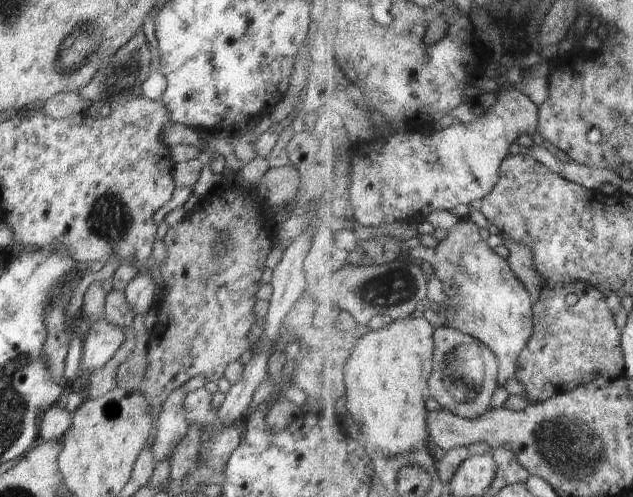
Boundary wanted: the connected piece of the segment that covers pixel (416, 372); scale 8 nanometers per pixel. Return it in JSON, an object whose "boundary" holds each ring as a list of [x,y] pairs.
{"boundary":[[[407,317],[368,333],[356,347],[352,359],[346,364],[346,408],[358,419],[362,437],[369,453],[380,451],[384,455],[402,455],[430,447],[428,399],[433,396],[431,377],[435,366],[437,329],[428,319]]]}

